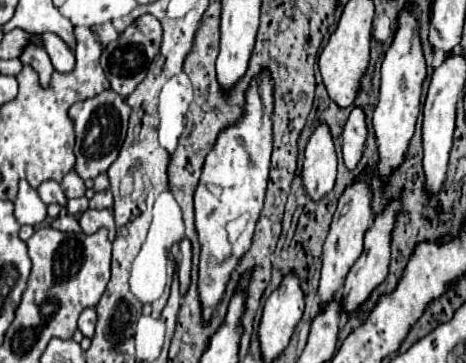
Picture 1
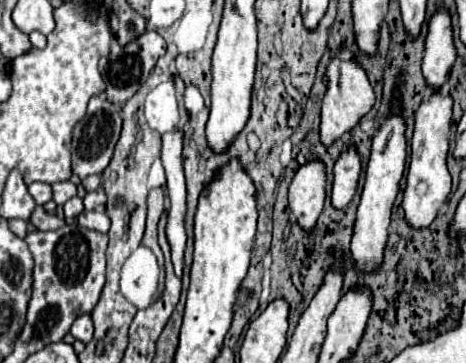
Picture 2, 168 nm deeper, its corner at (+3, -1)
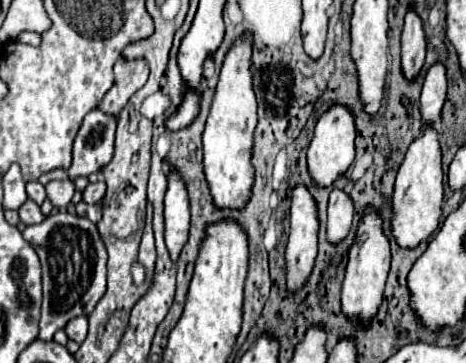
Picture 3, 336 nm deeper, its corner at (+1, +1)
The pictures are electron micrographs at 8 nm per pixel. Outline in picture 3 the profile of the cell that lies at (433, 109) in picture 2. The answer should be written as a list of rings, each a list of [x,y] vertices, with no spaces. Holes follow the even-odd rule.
[[[424,127],[422,135],[408,147],[408,153],[398,169],[392,193],[392,235],[402,249],[414,249],[426,241],[440,223],[440,207],[444,199],[442,155],[434,127]]]

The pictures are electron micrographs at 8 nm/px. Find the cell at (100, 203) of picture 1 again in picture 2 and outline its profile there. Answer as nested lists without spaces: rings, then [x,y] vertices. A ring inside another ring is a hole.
[[[98,187],[96,191],[90,191],[90,193],[84,197],[84,207],[86,207],[86,211],[90,211],[90,209],[100,209],[100,207],[104,207],[104,205],[106,205],[106,193],[104,193],[102,187]]]

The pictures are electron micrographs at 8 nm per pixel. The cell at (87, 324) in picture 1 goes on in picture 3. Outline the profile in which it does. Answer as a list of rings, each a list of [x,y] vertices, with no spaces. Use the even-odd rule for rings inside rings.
[[[86,315],[74,317],[72,321],[68,321],[64,331],[66,331],[68,339],[72,339],[76,343],[82,343],[86,339],[86,333],[88,333],[88,319],[86,319]]]

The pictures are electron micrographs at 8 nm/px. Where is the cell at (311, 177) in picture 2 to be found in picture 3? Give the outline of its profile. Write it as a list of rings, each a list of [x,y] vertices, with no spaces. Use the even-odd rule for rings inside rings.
[[[298,185],[292,191],[290,209],[290,237],[286,245],[286,289],[290,293],[300,291],[314,267],[316,239],[318,239],[318,215],[316,201],[306,187]]]

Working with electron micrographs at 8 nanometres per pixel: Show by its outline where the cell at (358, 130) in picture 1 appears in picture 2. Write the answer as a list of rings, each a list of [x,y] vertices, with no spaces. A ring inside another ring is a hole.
[[[350,143],[342,155],[338,157],[336,165],[334,165],[334,183],[332,183],[332,205],[336,209],[346,207],[354,193],[356,193],[356,183],[360,177],[360,155],[358,155],[358,147],[354,143]]]

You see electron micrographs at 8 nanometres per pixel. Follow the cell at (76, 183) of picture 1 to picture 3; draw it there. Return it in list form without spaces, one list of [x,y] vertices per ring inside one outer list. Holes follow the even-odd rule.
[[[64,179],[64,181],[50,181],[46,185],[46,193],[48,193],[48,199],[54,203],[54,207],[66,207],[74,195],[74,183],[70,179]]]

